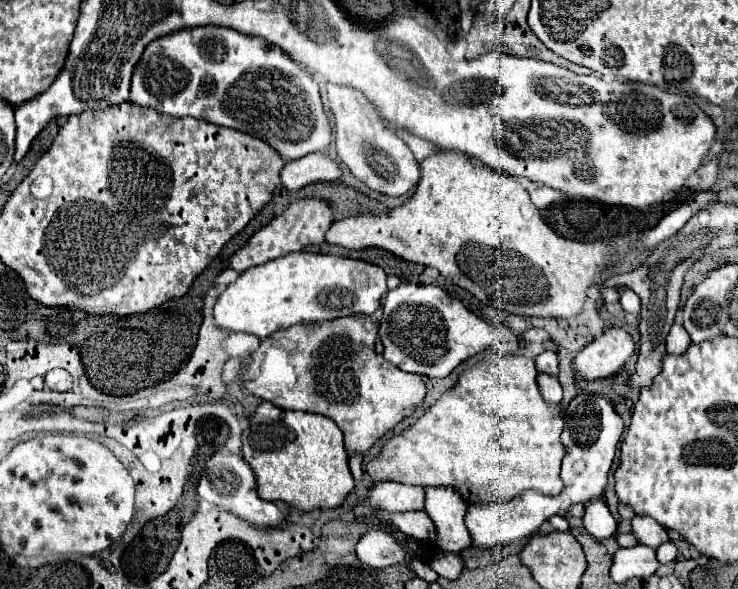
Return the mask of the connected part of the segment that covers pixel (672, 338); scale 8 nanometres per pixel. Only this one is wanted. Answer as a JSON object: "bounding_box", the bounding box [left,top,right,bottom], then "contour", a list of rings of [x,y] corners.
{"bounding_box":[667,323,691,355],"contour":[[[673,323],[671,331],[667,335],[667,353],[681,355],[687,351],[689,345],[691,345],[691,339],[689,339],[689,333],[685,331],[685,327],[679,323]]]}

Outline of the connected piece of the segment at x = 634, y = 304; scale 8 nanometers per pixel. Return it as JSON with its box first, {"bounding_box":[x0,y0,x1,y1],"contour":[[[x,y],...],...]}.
{"bounding_box":[619,289,641,315],"contour":[[[621,289],[619,291],[619,303],[621,303],[621,307],[627,311],[627,313],[633,313],[633,315],[639,315],[639,307],[641,307],[641,303],[639,303],[639,297],[631,291],[631,289]]]}

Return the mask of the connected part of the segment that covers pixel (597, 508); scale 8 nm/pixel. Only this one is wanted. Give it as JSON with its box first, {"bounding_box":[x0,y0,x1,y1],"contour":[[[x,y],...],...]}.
{"bounding_box":[583,501,617,539],"contour":[[[591,501],[591,505],[585,507],[583,525],[595,539],[611,539],[617,535],[617,519],[603,501]]]}

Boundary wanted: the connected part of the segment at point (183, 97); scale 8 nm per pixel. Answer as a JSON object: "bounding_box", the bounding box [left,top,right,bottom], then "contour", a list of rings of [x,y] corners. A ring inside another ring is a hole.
{"bounding_box":[129,25,331,161],"contour":[[[219,25],[181,29],[181,31],[157,37],[153,43],[149,43],[133,69],[129,101],[141,107],[151,107],[157,113],[167,113],[171,117],[191,115],[215,125],[223,125],[223,127],[231,127],[231,129],[255,135],[267,141],[275,151],[279,151],[285,161],[299,159],[309,153],[325,151],[331,141],[331,125],[323,111],[317,83],[311,79],[309,71],[303,69],[299,63],[291,61],[291,57],[287,57],[277,45],[267,43],[263,37],[243,35],[235,29],[227,29]],[[233,87],[239,89],[239,93],[243,93],[245,89],[253,89],[251,107],[249,105],[245,107],[247,101],[239,103],[237,99],[233,99],[233,103],[227,105],[229,103],[227,93]]]}

